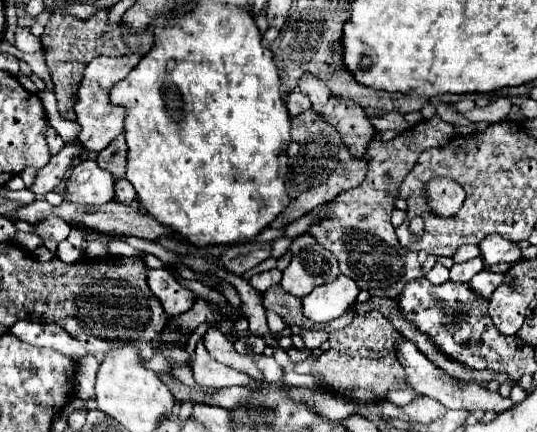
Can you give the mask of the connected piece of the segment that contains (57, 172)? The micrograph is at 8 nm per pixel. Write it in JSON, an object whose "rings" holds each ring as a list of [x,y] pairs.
{"rings":[[[67,144],[57,156],[51,158],[51,162],[47,166],[43,166],[41,170],[37,170],[35,182],[29,186],[29,190],[37,196],[45,196],[47,192],[55,190],[55,186],[59,186],[65,170],[71,166],[73,158],[77,158],[81,146],[77,144]]]}

